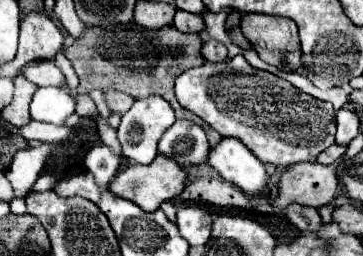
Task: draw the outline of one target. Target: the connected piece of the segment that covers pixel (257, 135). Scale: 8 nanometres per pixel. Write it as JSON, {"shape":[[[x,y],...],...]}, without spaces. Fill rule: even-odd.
{"shape":[[[233,57],[225,63],[203,63],[201,67],[189,69],[175,81],[175,97],[181,107],[201,117],[223,137],[237,137],[263,161],[277,167],[289,167],[301,161],[315,161],[329,145],[335,143],[335,111],[327,101],[319,101],[289,81],[257,69],[257,91],[247,91],[247,61]],[[261,91],[261,95],[257,95]],[[271,97],[281,97],[281,107],[291,107],[293,113],[315,117],[271,117]]]}

